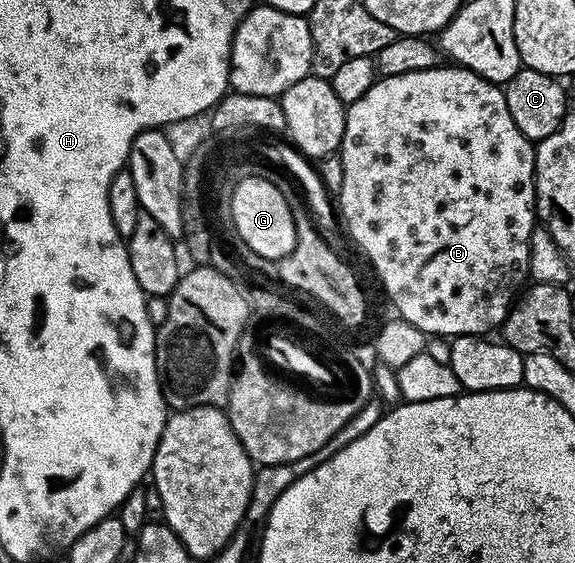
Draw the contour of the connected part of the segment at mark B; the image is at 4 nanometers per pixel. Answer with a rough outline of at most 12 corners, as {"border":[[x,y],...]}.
{"border":[[467,68],[375,79],[336,193],[396,313],[501,329],[535,145]]}

